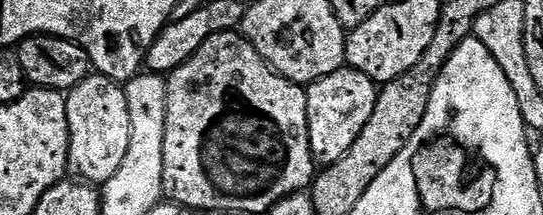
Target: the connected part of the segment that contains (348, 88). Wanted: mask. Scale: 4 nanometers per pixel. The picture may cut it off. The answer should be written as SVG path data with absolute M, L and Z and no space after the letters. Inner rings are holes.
M349 65L328 77L320 77L306 87L308 133L312 157L319 168L330 167L340 161L340 157L344 157L348 149L352 149L352 141L360 137L360 129L364 129L364 125L368 125L368 117L372 117L378 93L379 88L367 75Z

